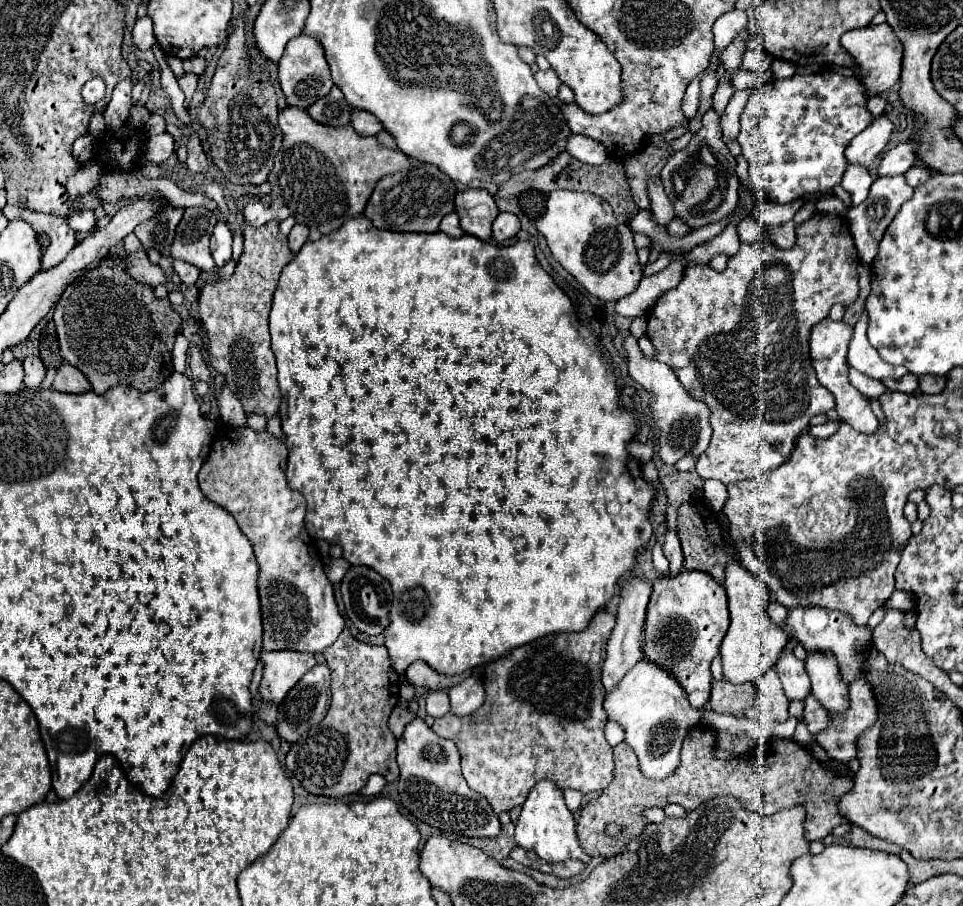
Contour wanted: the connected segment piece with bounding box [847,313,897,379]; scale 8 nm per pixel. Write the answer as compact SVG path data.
M865 313L855 325L853 339L849 343L849 355L847 361L851 367L857 371L873 377L873 379L883 379L883 377L893 377L895 375L895 365L889 365L887 361L881 361L879 353L869 345L867 333L865 333Z

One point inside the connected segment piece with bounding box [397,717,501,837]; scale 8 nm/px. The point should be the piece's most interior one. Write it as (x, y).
(431, 785)

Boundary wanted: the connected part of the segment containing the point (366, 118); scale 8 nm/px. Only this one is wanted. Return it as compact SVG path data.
M353 109L353 113L351 113L351 127L359 133L359 135L377 135L381 129L383 129L383 125L379 123L379 119L377 117L373 117L371 113L367 113L367 111L361 111L361 109Z

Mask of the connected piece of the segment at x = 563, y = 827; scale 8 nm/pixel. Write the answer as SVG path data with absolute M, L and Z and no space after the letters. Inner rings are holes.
M539 781L527 795L523 803L523 811L517 821L515 841L519 847L527 851L535 851L543 861L565 861L565 859L579 859L589 863L591 857L581 849L577 831L575 831L575 817L567 809L563 791L553 781Z

